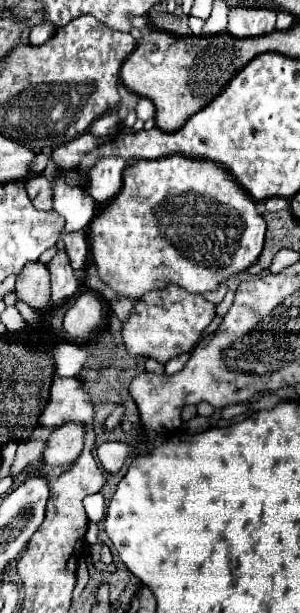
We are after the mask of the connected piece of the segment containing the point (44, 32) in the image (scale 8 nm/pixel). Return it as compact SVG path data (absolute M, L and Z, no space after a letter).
M41 20L39 24L35 24L29 32L29 44L43 44L45 40L49 40L53 34L55 34L55 24L47 22L47 20Z

